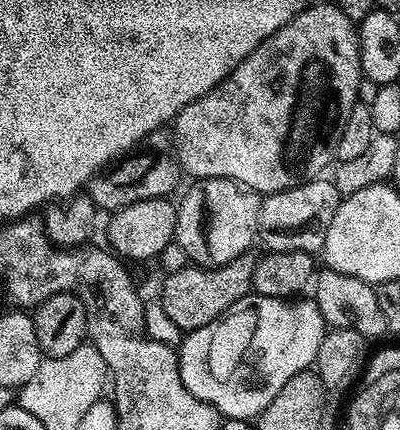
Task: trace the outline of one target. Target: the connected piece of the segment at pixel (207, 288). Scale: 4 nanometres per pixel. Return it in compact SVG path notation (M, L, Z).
M248 252L237 256L237 260L229 260L229 264L220 266L197 266L188 264L180 271L168 273L163 279L163 291L157 294L159 302L169 315L169 320L177 324L180 332L190 332L197 328L205 328L205 324L213 324L237 300L241 300L253 290L253 272L256 255Z

